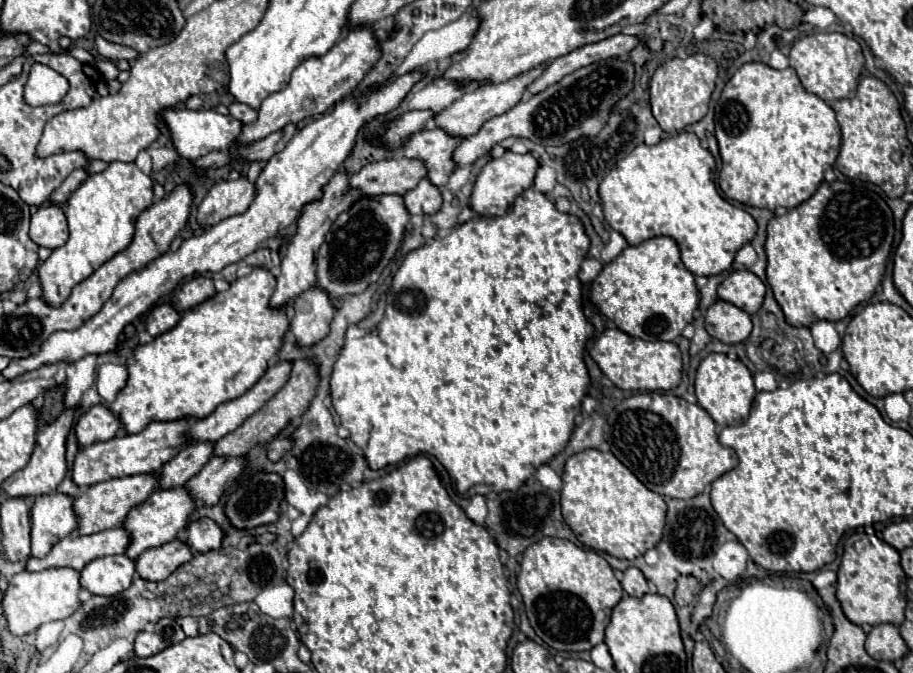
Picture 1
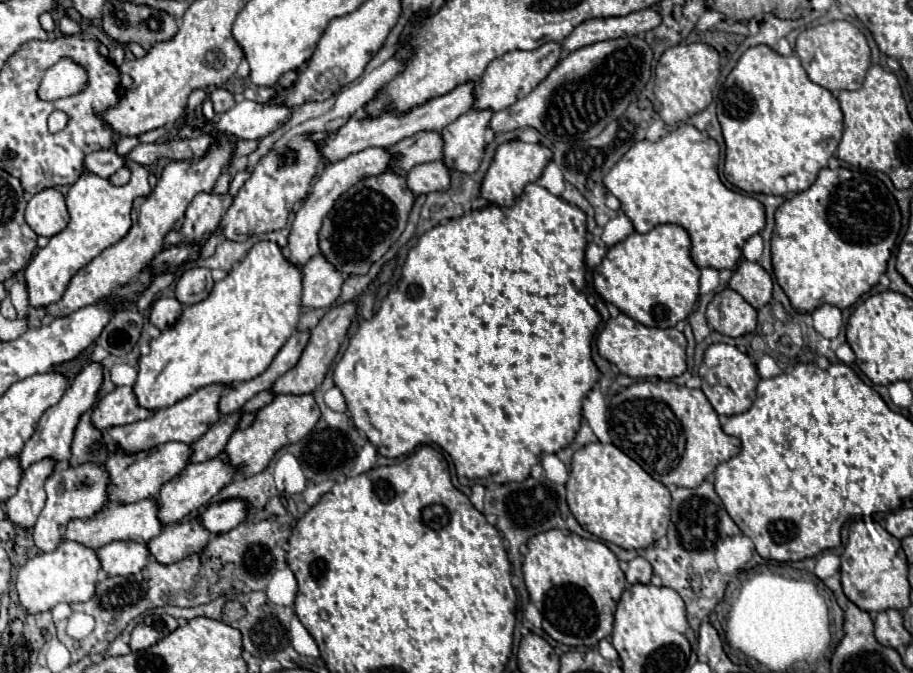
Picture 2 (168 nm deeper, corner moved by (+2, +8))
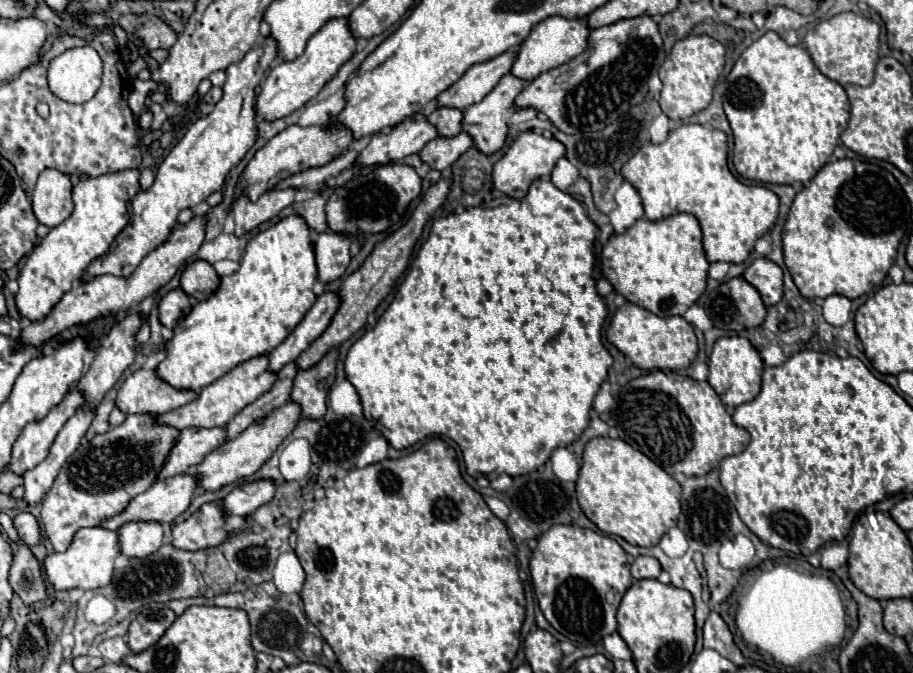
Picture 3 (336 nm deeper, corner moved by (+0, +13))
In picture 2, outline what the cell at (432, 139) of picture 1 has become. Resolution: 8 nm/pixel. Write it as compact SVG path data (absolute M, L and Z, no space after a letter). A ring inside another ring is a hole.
M471 109L441 131L445 139L443 159L449 167L461 173L475 173L479 169L487 147L485 131L493 113L493 109Z

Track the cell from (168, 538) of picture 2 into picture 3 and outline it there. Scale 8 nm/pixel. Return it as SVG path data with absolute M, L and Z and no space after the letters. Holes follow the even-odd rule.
M215 502L203 504L185 522L171 528L171 544L179 550L203 550L219 546L227 538L225 530L221 536L223 522L225 514Z

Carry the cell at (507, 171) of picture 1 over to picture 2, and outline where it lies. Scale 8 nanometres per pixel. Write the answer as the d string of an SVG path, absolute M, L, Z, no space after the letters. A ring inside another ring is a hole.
M515 139L515 141L507 141L507 143L499 145L499 149L493 157L493 163L491 163L489 171L485 173L485 179L481 185L481 197L485 197L489 203L495 203L499 207L513 207L515 201L519 199L519 195L523 193L525 185L533 183L541 177L545 165L551 161L551 157L553 157L551 149L547 149L541 143L531 145L531 143L523 143L523 141Z

